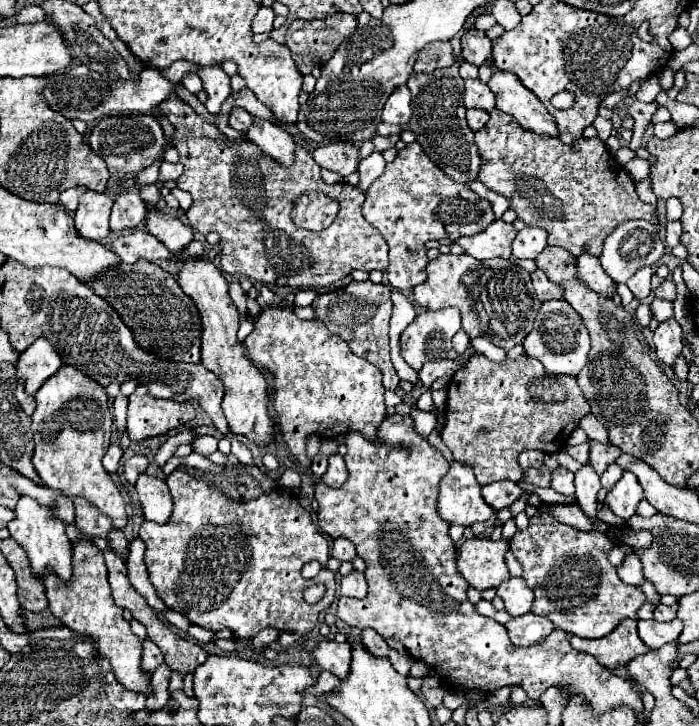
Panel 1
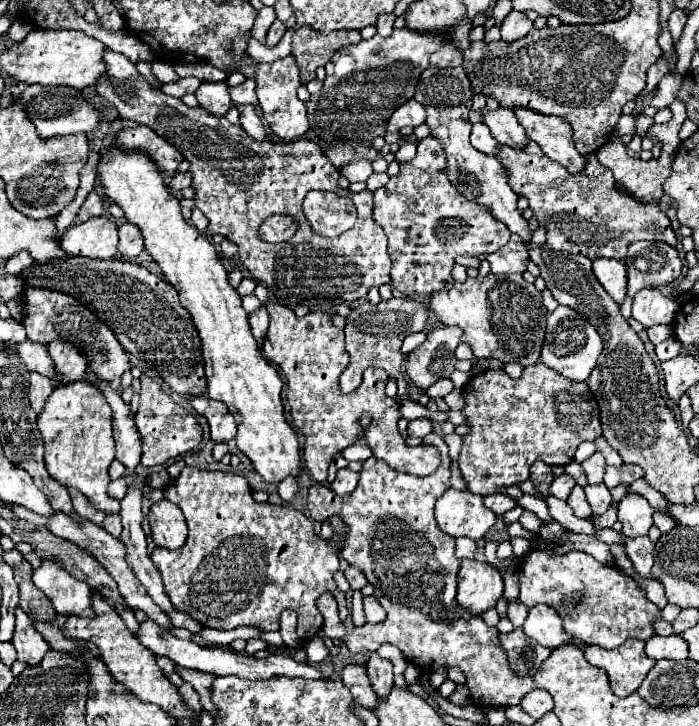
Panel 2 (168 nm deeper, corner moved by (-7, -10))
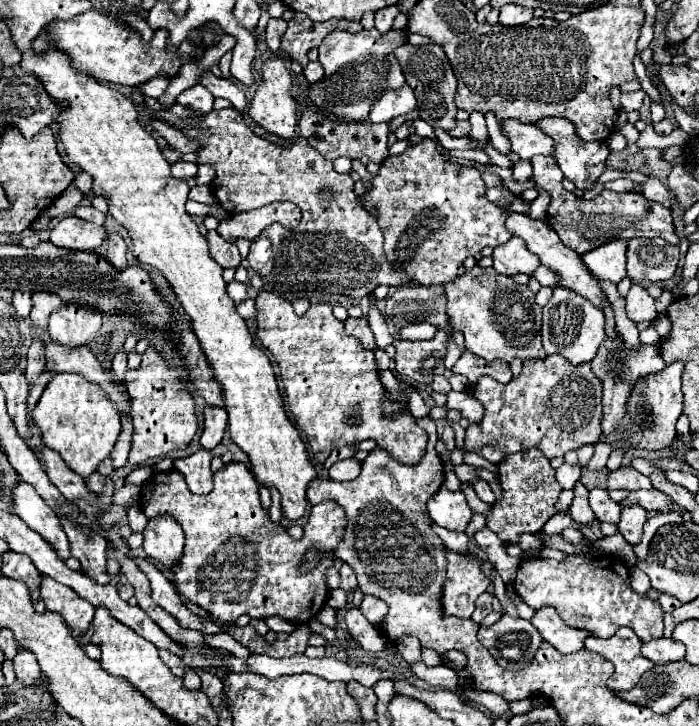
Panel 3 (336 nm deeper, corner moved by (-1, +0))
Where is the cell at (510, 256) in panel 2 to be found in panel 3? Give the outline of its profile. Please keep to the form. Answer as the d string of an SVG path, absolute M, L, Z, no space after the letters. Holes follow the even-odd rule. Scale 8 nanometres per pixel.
M514 236L506 244L494 248L494 270L504 276L514 274L528 274L532 276L534 270L540 266L540 260L526 248L524 240Z

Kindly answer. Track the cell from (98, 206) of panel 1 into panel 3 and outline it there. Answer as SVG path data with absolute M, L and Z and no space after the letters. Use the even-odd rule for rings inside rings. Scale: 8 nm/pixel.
M68 216L50 230L50 242L66 250L96 250L106 238L106 230L98 224Z

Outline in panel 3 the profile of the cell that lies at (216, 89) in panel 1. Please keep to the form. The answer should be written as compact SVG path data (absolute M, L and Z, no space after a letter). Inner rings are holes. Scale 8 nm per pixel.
M196 84L188 90L184 90L178 98L176 98L178 104L186 106L186 108L194 108L196 112L200 114L208 114L212 110L212 104L214 104L214 96L202 86L202 84Z

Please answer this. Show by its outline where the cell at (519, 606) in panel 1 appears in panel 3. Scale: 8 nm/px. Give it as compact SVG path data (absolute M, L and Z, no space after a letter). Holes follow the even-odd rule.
M542 608L540 612L534 614L530 622L542 634L542 638L550 642L554 648L558 648L558 652L562 654L572 654L582 650L584 640L590 636L590 632L564 624L564 620L552 608Z

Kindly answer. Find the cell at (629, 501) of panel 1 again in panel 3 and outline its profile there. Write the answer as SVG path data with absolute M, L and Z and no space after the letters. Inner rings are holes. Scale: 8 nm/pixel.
M640 506L622 508L622 518L618 524L620 534L628 540L628 544L636 546L642 540L642 526L646 522L646 510Z

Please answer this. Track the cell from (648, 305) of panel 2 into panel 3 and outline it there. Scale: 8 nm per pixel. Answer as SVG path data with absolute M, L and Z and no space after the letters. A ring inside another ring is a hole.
M632 284L628 296L626 296L626 312L628 312L628 318L632 322L652 322L658 312L656 312L656 306L654 306L654 298L646 292L646 288L638 286L638 284Z

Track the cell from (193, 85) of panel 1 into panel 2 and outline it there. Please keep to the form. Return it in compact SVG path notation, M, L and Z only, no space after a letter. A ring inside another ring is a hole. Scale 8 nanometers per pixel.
M190 76L190 78L180 78L176 84L166 84L162 86L162 90L170 96L176 96L176 98L182 98L184 94L194 94L200 86L200 80Z

